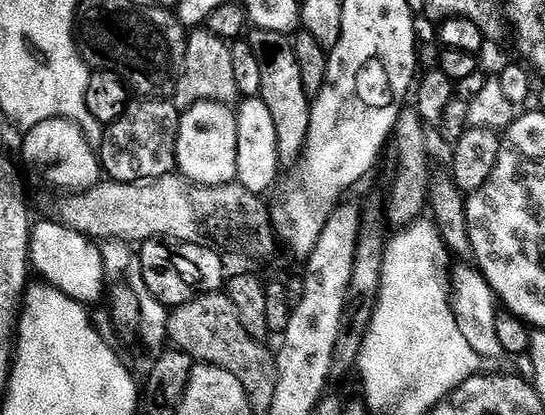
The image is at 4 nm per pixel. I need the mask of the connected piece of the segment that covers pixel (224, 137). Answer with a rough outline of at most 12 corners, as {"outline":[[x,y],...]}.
{"outline":[[197,102],[177,126],[176,169],[237,182],[237,115]]}

